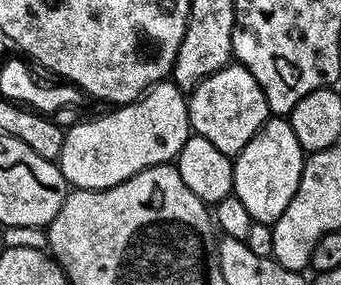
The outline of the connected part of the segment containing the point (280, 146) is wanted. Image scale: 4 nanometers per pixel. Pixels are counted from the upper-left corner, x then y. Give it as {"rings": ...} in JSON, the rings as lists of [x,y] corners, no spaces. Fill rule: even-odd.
{"rings":[[[274,115],[266,120],[257,135],[236,154],[233,158],[233,196],[244,203],[254,222],[273,226],[274,221],[284,215],[284,207],[292,203],[292,195],[296,195],[296,187],[300,187],[303,160],[296,131],[292,131],[289,120],[282,115]]]}

